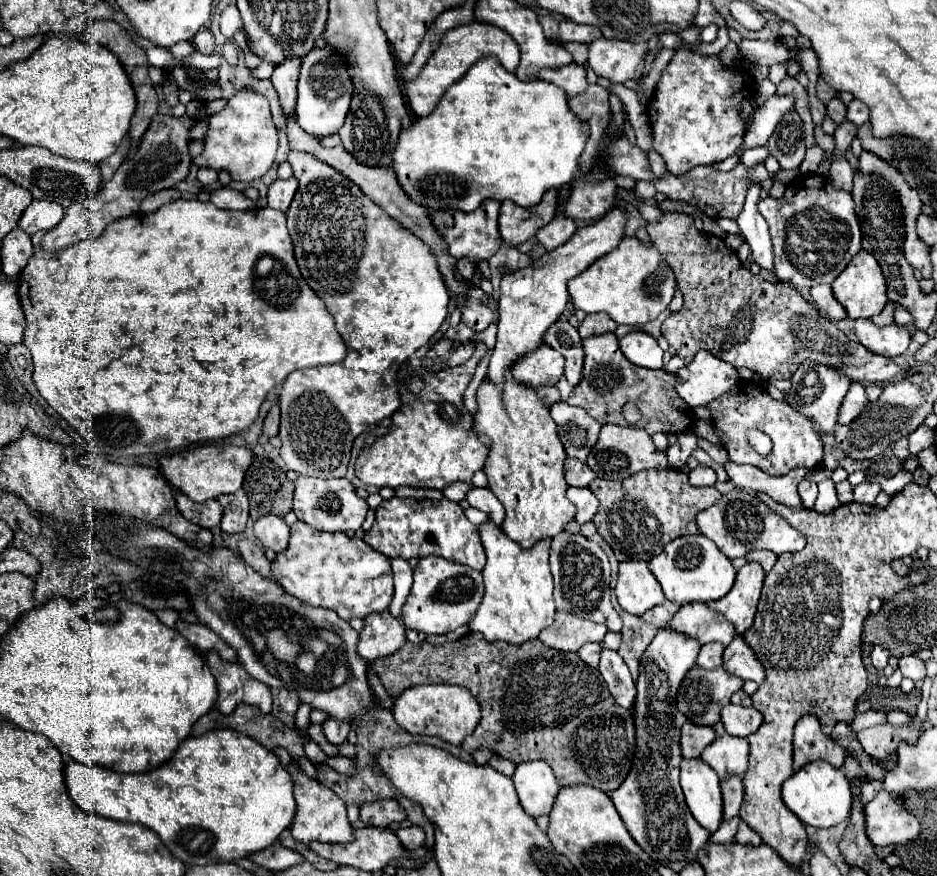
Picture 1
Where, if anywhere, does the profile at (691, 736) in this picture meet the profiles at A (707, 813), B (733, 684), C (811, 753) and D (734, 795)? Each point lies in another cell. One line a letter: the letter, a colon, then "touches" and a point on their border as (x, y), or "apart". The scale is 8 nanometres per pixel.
A: touches (691, 758)
B: touches (699, 725)
C: apart
D: apart

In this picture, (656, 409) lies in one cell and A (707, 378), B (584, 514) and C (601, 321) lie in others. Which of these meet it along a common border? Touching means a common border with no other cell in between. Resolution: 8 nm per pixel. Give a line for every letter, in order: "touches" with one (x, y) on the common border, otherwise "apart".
A: touches (678, 395)
B: apart
C: touches (598, 335)

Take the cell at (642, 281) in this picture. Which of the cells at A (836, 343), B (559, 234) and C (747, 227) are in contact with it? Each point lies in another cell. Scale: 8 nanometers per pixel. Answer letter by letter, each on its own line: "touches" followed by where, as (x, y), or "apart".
A: touches (666, 262)
B: apart
C: apart

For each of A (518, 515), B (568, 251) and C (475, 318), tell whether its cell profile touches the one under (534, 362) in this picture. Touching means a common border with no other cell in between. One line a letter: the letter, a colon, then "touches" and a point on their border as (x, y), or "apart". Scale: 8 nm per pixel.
A: touches (518, 383)
B: touches (526, 356)
C: apart

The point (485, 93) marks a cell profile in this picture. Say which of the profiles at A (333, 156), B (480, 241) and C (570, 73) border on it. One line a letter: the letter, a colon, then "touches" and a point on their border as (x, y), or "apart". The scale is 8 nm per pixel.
A: touches (405, 192)
B: touches (462, 211)
C: touches (554, 85)

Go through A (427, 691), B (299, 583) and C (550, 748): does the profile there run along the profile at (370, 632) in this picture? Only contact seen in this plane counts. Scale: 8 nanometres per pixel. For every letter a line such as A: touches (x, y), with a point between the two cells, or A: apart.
A: apart
B: touches (375, 612)
C: touches (389, 654)

